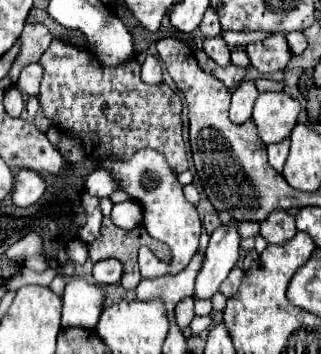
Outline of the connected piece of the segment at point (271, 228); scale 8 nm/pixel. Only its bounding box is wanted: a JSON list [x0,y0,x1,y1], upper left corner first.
[261,210,297,244]

